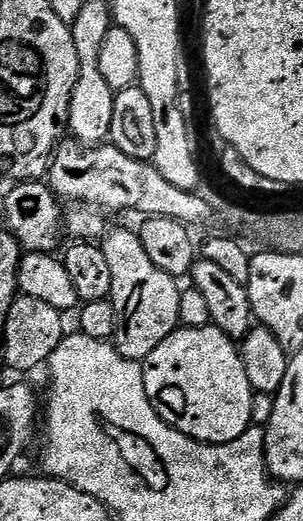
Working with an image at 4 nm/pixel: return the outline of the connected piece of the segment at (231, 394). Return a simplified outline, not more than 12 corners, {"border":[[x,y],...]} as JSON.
{"border":[[178,327],[143,362],[167,425],[203,445],[252,425],[237,342]]}

